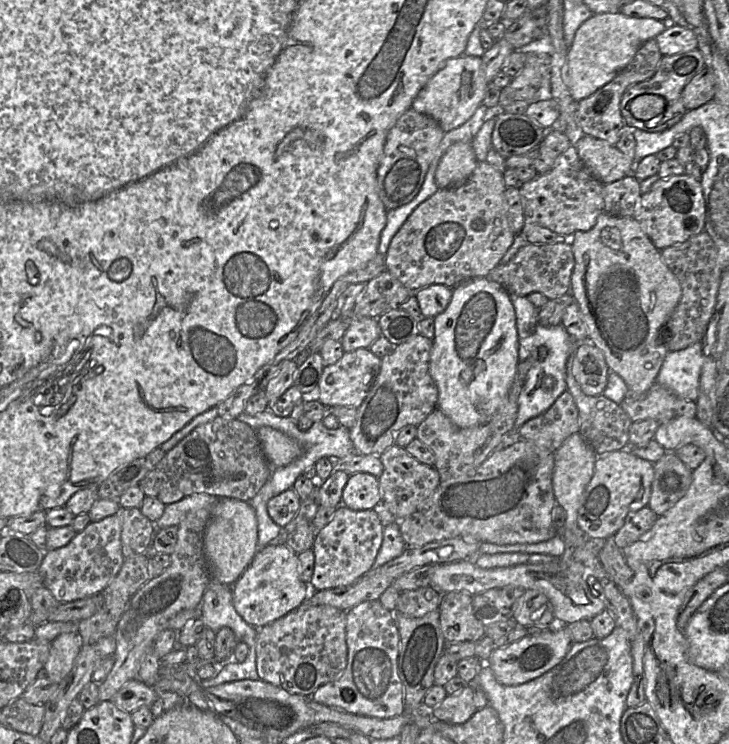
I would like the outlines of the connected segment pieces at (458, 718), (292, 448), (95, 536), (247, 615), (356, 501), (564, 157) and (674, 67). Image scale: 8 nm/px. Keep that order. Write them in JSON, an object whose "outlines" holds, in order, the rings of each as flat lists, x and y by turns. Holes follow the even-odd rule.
{"outlines":[[[465,685,459,693,447,695,440,704,429,711,439,721,462,724,478,710,474,703,475,692,476,688]],[[263,426,256,433,262,451,272,468,286,466,302,453,300,444,281,431]],[[117,515,90,522,65,546,46,550,38,569,45,586,60,602,84,599,101,592,119,573,125,557,121,548,121,520]],[[280,542,260,548,231,588,235,610,253,627,263,627,296,609,311,591,310,585,300,577,298,554]],[[369,473,350,474,341,504,352,510,369,510,381,505,379,479]],[[574,144,560,154,551,171,520,185,525,225,537,225,563,235,592,229,604,212,604,184,581,161]],[[698,49,675,55,663,55,659,62,656,73,651,78,633,84,625,90,621,98,620,107,626,126,629,128,637,128,643,131,648,131,648,129,652,129,660,123,666,123,676,114,684,115,687,112,687,109,683,104,682,91,691,81,691,79,704,67,705,62,701,52],[643,94,657,94,665,98,667,105,664,113,650,119,649,121,638,120,635,118,630,111,630,104,635,98]]]}

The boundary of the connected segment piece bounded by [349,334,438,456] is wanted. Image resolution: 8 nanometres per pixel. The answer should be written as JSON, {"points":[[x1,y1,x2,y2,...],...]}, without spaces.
{"points":[[418,334,381,358,380,372,368,395,357,408,355,423,349,429,357,454,380,456,395,443,403,427,418,426,437,408,438,388,429,372,432,344,431,339]]}

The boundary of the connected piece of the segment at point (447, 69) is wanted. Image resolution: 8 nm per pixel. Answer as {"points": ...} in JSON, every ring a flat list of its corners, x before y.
{"points":[[461,55,447,60,429,79,413,100,411,108,433,118,449,132,467,122,482,104,487,92,487,82,482,66,482,58]]}

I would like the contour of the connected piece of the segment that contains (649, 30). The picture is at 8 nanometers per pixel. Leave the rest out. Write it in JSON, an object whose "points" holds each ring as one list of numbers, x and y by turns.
{"points":[[622,12,594,14,581,24,568,49,570,91,579,102,609,83,634,58,640,46,666,29,663,21,654,18,632,17]]}

